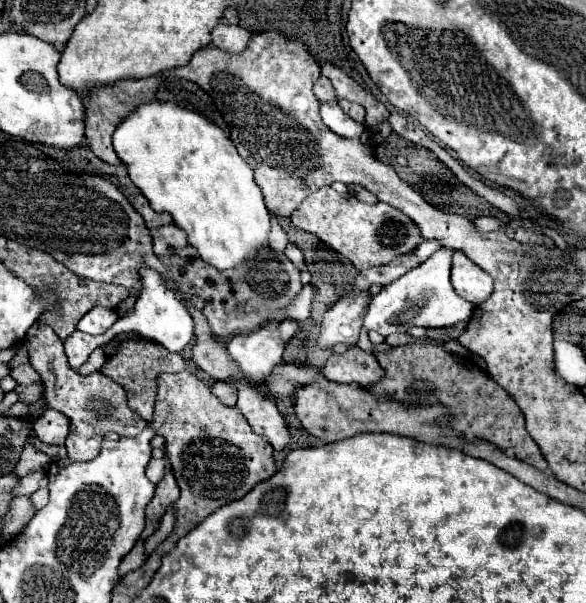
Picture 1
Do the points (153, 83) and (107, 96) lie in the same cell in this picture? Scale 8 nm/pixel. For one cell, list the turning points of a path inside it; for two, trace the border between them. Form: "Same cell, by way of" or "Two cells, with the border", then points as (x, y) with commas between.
Same cell, by way of (130, 87)

